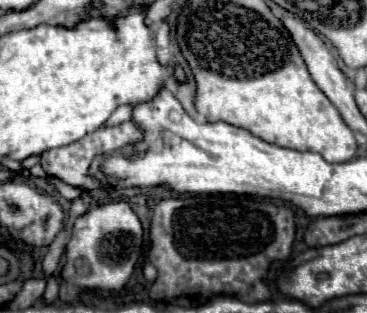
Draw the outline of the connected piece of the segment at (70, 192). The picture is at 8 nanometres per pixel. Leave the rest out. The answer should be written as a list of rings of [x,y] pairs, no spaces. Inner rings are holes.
[[[46,176],[46,182],[52,184],[52,186],[60,192],[60,196],[66,198],[66,200],[74,200],[74,198],[78,198],[78,196],[82,194],[82,188],[70,186],[70,184],[66,184],[64,180],[60,180],[60,178],[56,178],[56,176]]]

